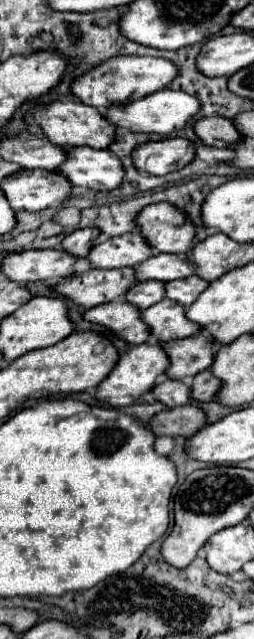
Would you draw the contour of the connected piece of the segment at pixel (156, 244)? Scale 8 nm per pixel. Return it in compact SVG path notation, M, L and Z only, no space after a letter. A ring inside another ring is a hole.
M156 203L136 215L136 225L152 249L160 253L188 253L194 241L194 225L182 217L176 207Z

